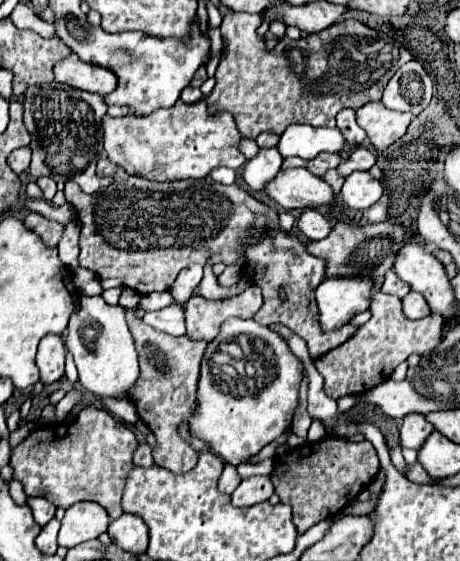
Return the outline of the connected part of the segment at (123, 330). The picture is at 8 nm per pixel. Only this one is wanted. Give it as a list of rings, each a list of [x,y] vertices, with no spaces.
[[[83,295],[81,301],[75,301],[75,309],[73,315],[69,317],[67,329],[69,335],[65,339],[65,347],[75,359],[79,383],[95,395],[127,399],[127,391],[139,377],[139,367],[133,335],[125,321],[125,309],[120,305],[107,305],[103,297]]]

